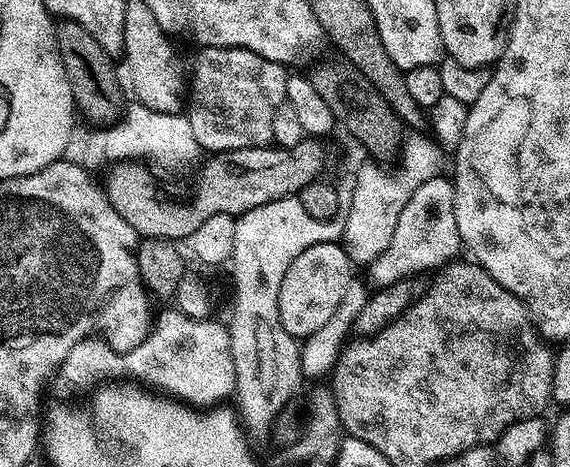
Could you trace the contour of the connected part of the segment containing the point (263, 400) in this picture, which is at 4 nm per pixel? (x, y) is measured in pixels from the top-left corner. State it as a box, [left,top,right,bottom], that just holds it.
[227,181,354,435]

